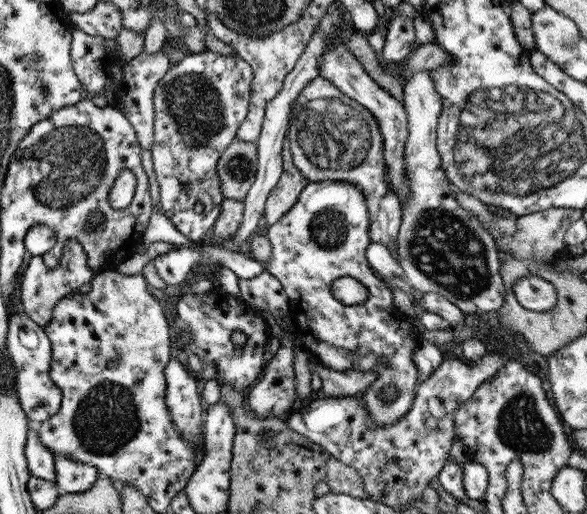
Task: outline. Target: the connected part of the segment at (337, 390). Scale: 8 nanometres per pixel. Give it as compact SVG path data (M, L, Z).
M309 361L310 369L316 369L322 380L322 396L340 398L354 397L377 381L378 373L372 371L335 371Z

